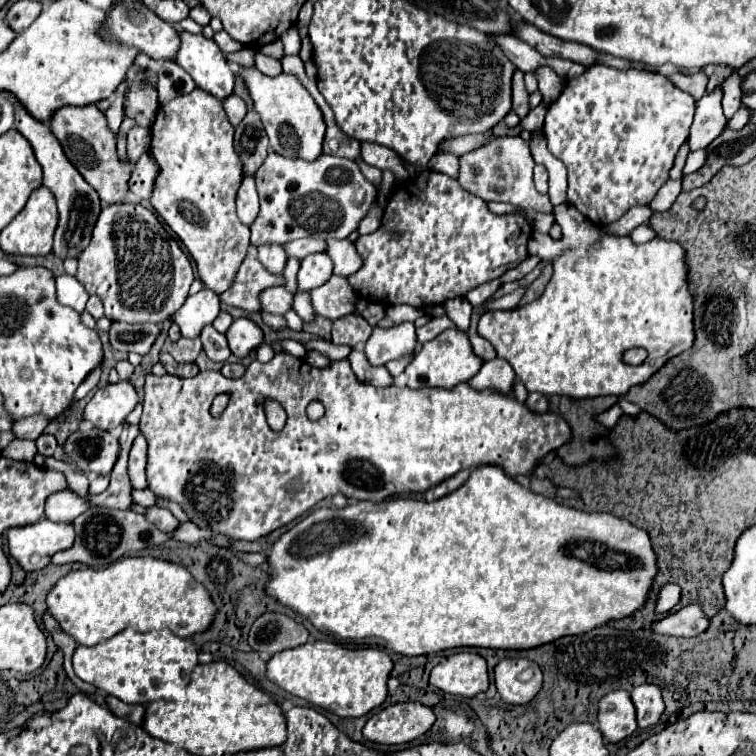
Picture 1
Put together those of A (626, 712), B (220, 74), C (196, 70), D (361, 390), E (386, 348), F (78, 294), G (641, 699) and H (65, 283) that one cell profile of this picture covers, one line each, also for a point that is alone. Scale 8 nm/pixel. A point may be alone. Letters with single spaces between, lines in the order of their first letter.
A
B C
D
E
F H
G

